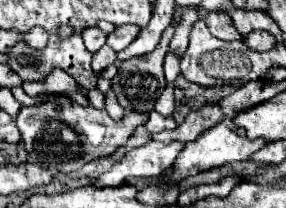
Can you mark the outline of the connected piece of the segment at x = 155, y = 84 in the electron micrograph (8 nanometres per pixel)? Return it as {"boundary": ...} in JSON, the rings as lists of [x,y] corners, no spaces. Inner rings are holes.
{"boundary":[[[170,24],[162,38],[160,38],[160,44],[156,46],[154,52],[142,56],[142,58],[130,58],[130,60],[124,60],[122,66],[118,68],[118,74],[112,78],[112,92],[116,94],[120,106],[126,110],[126,112],[150,112],[154,110],[154,104],[156,104],[156,98],[160,98],[160,90],[164,90],[166,86],[166,80],[164,80],[164,70],[162,70],[162,62],[164,62],[164,56],[166,56],[166,50],[168,50],[168,44],[170,44],[170,38],[174,36],[176,32],[176,24]]]}

